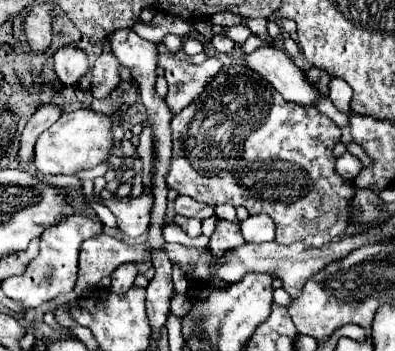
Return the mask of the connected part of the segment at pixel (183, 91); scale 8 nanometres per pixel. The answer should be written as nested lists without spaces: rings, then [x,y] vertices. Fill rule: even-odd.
[[[159,55],[159,65],[165,69],[165,79],[169,83],[165,101],[175,113],[199,97],[205,85],[223,69],[219,57],[211,57],[201,65],[193,65],[181,59],[181,55]]]

